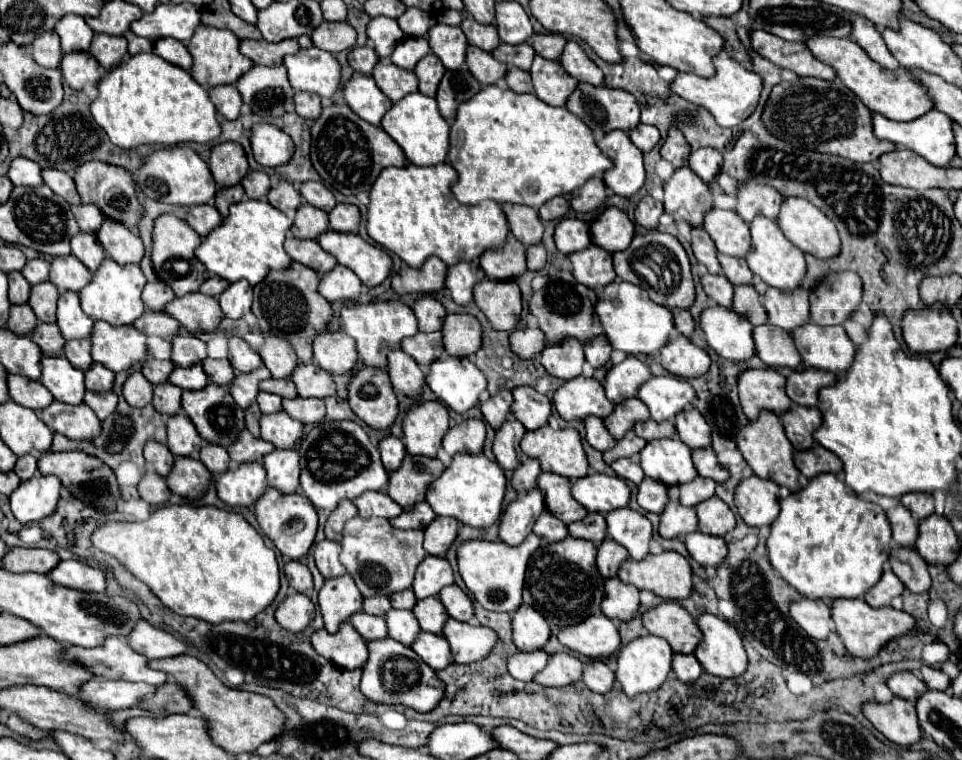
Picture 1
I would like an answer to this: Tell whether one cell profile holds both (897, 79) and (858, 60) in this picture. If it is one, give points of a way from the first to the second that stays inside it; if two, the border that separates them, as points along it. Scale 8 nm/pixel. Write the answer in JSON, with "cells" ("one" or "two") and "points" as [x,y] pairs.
{"cells":"one","points":[[876,78]]}

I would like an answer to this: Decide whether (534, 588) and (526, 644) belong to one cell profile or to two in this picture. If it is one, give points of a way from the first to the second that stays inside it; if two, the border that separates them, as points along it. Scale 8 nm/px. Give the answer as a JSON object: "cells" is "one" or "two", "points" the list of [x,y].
{"cells":"two","points":[[523,603],[532,606],[551,625]]}

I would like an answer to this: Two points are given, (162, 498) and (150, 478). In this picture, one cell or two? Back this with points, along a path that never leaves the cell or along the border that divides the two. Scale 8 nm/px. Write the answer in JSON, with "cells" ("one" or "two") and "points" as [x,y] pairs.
{"cells":"one","points":[[157,488]]}

